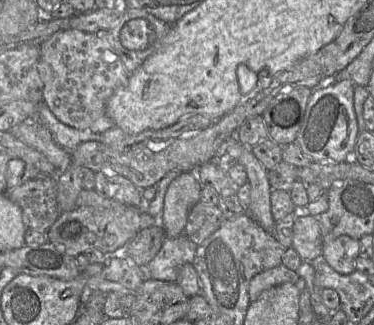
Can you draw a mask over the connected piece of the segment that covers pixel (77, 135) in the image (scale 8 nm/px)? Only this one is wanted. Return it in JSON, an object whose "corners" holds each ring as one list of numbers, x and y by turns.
{"corners":[[43,101,40,103,36,120,50,131,57,145,67,152,74,150,82,142,100,142,101,139,101,133,79,130,63,124,51,113]]}

